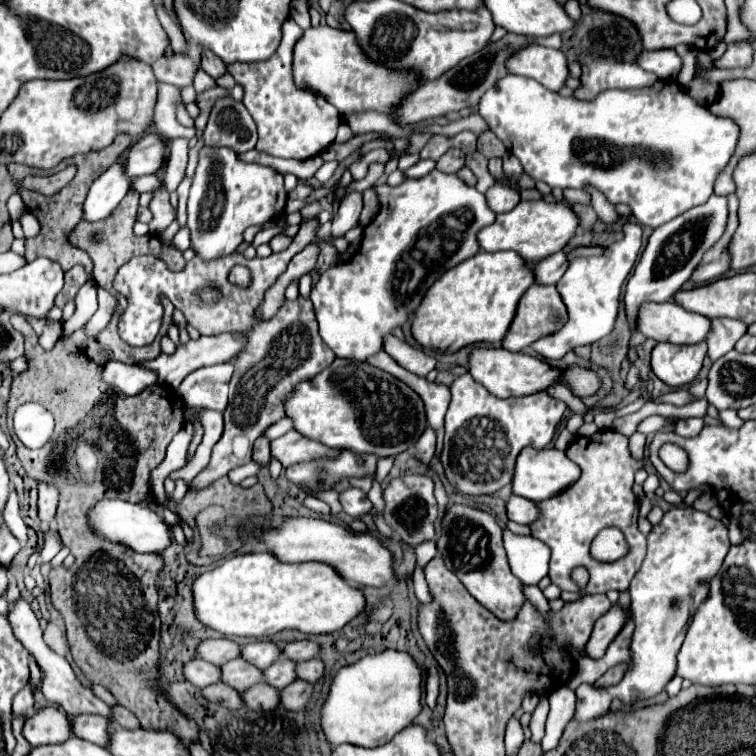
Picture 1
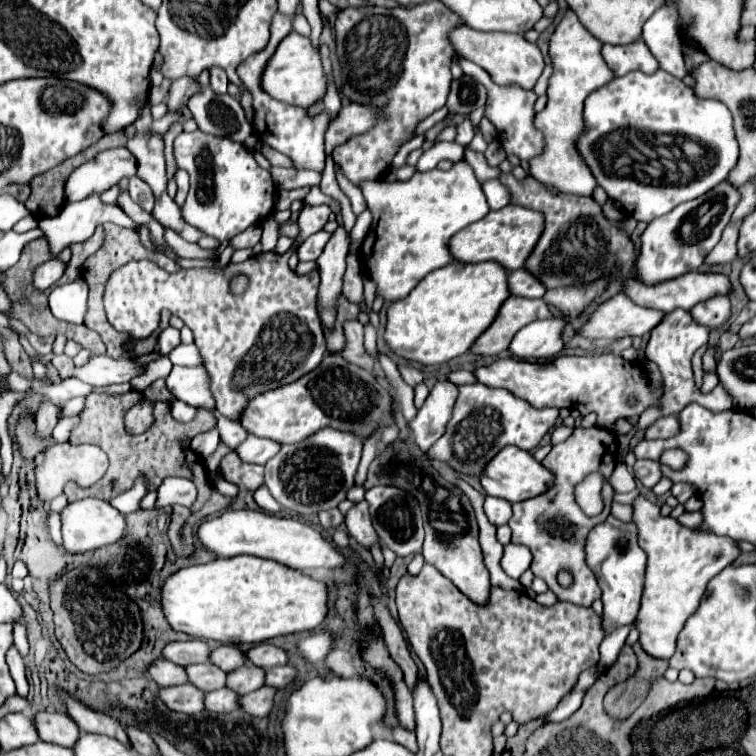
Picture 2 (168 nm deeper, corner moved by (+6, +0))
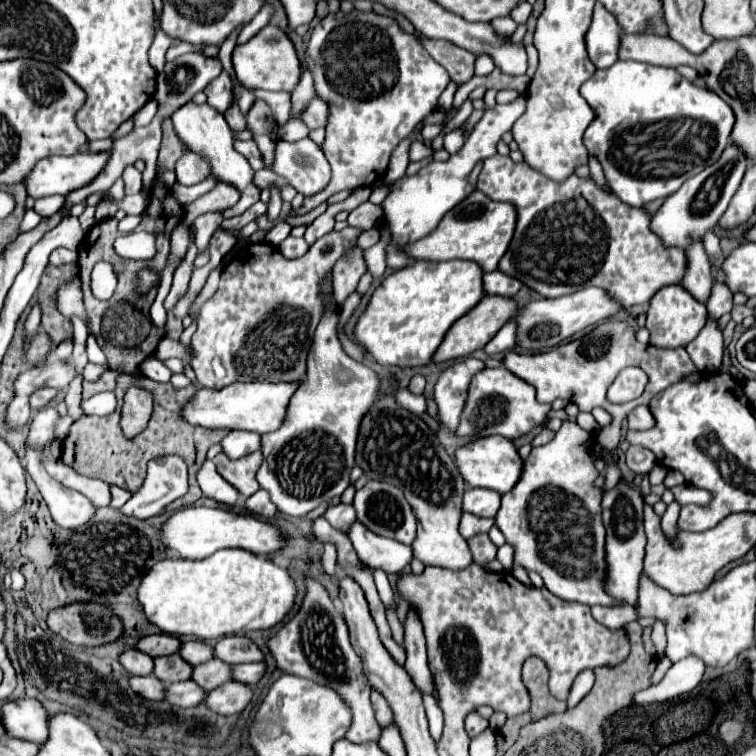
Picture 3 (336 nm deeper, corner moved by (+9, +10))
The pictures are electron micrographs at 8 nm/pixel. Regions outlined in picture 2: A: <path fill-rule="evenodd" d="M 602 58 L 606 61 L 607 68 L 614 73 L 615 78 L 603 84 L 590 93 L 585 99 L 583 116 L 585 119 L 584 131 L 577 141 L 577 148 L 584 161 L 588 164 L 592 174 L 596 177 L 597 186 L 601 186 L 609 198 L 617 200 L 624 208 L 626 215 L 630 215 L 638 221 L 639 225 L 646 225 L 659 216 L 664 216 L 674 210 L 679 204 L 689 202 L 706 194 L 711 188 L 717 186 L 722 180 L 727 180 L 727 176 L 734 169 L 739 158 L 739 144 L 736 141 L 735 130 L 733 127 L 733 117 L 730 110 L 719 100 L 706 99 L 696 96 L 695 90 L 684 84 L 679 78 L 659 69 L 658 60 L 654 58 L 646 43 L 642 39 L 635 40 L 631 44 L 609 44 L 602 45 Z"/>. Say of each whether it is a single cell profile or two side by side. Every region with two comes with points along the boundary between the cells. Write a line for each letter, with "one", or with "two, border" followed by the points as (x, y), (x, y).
A: two, border (659, 69), (649, 73), (633, 70), (615, 77)

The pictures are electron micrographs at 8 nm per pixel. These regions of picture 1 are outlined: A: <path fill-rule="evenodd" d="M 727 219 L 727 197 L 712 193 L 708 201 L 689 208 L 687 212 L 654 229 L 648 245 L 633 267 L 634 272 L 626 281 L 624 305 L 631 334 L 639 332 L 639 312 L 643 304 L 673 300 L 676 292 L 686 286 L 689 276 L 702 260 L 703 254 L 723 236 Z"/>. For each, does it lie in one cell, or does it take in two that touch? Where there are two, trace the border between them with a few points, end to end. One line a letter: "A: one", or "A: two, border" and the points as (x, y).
A: one

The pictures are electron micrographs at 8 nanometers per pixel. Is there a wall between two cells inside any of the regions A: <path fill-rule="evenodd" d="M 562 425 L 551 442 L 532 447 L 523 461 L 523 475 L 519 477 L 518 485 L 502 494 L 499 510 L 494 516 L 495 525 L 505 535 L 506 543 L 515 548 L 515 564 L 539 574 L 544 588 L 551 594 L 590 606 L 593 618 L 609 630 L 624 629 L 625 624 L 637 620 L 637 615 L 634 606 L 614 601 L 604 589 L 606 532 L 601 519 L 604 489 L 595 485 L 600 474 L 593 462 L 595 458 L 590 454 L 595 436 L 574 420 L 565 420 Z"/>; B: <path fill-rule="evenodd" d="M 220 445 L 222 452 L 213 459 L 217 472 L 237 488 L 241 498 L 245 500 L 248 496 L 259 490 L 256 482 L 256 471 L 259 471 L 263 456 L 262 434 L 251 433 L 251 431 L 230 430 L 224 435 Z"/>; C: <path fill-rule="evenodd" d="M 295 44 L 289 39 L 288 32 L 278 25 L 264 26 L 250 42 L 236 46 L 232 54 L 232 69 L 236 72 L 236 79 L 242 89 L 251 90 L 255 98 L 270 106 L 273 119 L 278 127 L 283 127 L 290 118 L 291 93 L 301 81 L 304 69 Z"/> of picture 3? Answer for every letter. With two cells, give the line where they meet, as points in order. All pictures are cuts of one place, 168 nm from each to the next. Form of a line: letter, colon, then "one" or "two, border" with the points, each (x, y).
A: two, border (618, 603), (610, 605), (595, 604), (590, 607)
B: two, border (259, 451), (255, 450), (234, 459), (222, 452)
C: two, border (252, 91), (255, 88), (260, 88), (272, 91), (283, 90), (290, 93)

